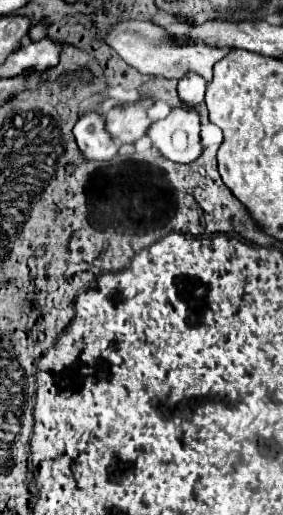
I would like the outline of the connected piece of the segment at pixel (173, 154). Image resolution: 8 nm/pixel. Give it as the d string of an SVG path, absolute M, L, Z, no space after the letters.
M193 107L171 109L165 119L155 121L149 127L147 135L163 157L177 163L191 163L203 153L199 137L199 113Z

